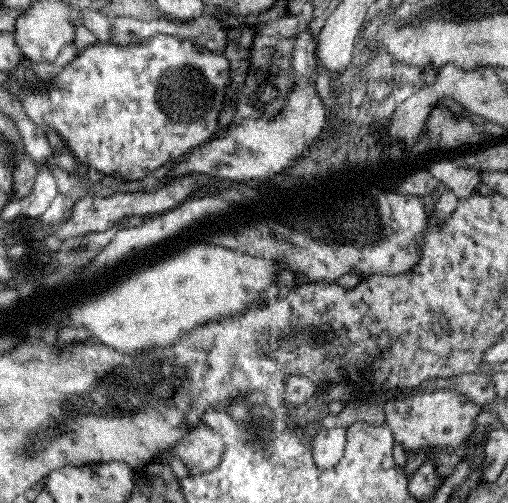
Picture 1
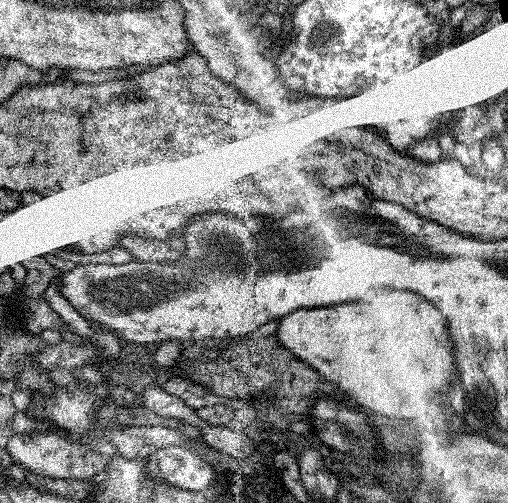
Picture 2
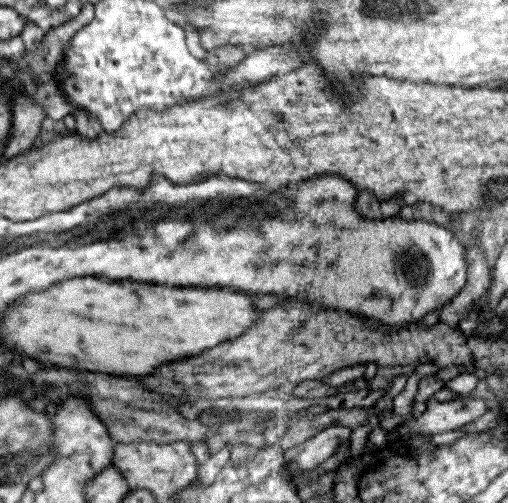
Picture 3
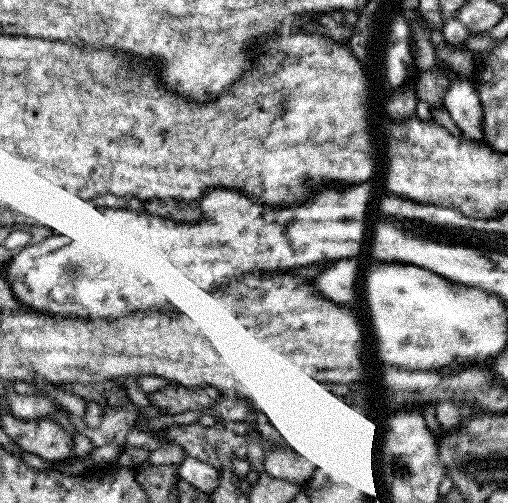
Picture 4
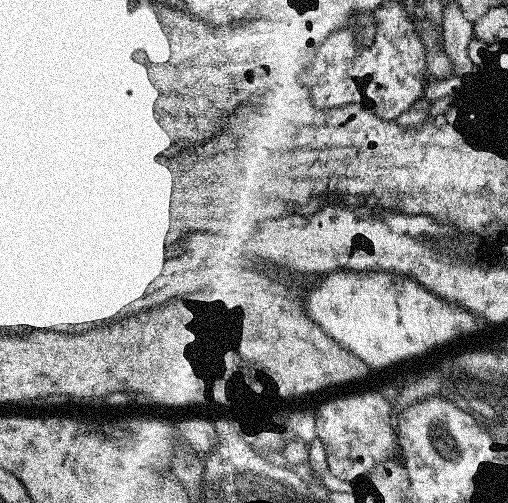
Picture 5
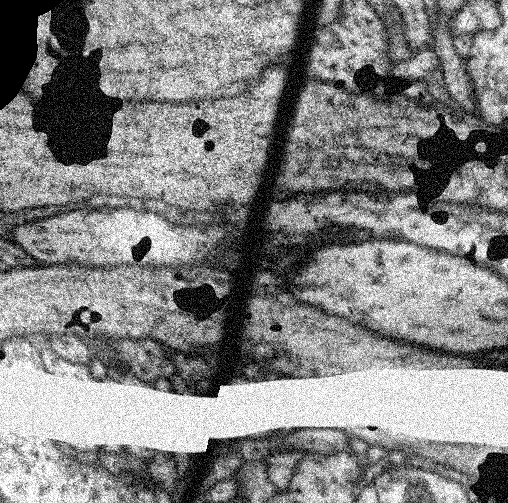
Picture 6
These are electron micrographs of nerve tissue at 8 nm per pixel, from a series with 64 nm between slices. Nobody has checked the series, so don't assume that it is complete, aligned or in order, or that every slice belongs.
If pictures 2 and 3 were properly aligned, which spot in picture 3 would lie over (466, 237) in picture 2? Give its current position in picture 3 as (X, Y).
(42, 219)

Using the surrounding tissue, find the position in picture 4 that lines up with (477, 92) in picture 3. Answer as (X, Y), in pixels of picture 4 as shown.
(61, 50)

